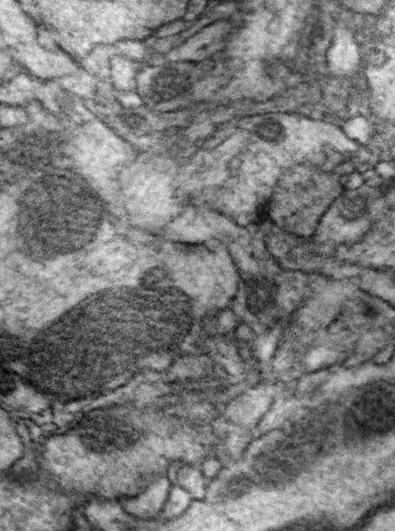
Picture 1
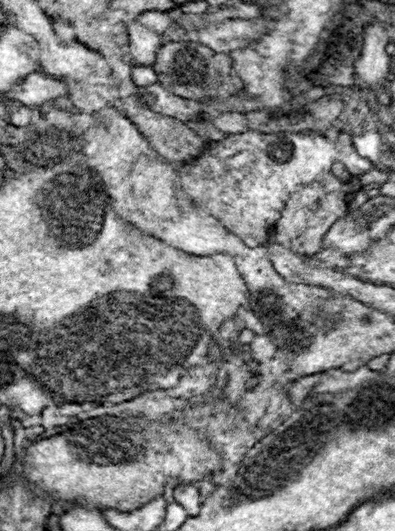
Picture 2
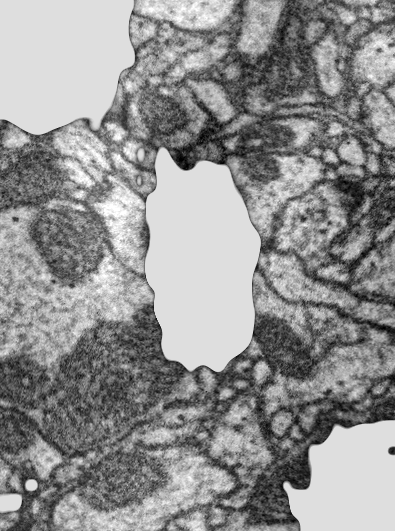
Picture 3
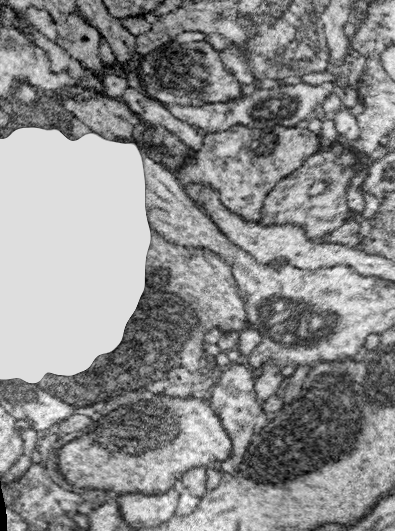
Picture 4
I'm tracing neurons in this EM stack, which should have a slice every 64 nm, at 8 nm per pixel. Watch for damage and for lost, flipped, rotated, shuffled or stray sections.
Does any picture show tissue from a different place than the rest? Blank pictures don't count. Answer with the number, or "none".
none

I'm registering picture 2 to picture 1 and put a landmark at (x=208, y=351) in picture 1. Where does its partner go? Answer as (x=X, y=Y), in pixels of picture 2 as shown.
(x=213, y=359)

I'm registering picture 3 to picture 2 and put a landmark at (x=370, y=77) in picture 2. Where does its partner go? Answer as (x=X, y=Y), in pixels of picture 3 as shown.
(x=331, y=95)

